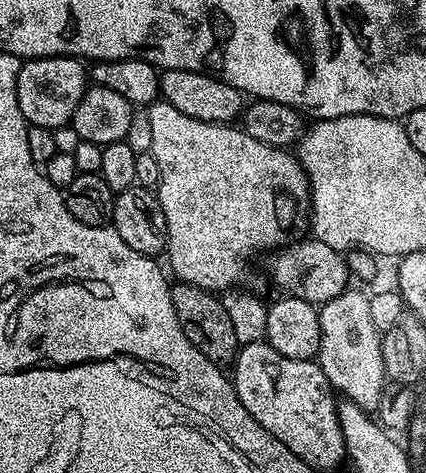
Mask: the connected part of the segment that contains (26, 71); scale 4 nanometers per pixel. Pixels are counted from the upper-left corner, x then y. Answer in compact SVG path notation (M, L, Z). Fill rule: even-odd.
M32 58L24 61L17 76L17 104L21 104L21 112L25 120L32 126L56 130L58 126L68 125L77 108L81 104L81 96L89 89L89 74L84 63L78 58Z

